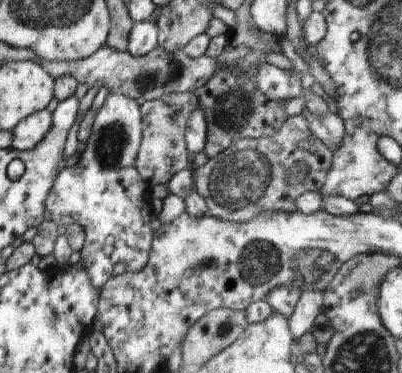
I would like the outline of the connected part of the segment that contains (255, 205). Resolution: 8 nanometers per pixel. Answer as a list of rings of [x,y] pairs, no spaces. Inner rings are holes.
[[[301,115],[287,117],[280,129],[273,135],[261,137],[254,141],[236,140],[215,158],[210,158],[202,166],[194,167],[193,181],[197,193],[206,202],[205,215],[228,221],[248,221],[259,213],[288,210],[292,213],[293,206],[300,194],[307,191],[319,191],[324,185],[327,171],[331,168],[333,151],[329,152],[325,143],[316,141],[309,130],[308,122]],[[312,140],[312,151],[301,150],[300,141]]]

